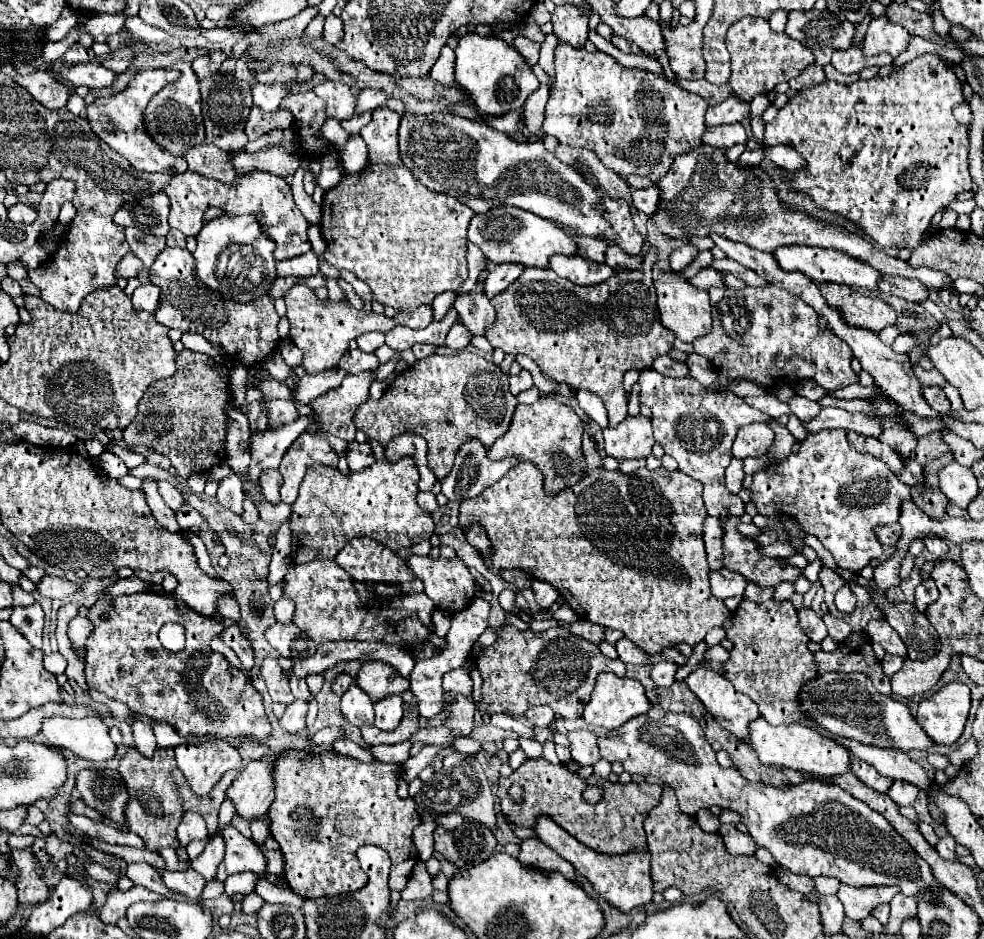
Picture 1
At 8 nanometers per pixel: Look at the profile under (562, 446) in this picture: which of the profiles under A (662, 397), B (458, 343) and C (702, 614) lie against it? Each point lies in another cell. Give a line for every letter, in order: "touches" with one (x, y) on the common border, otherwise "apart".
A: apart
B: apart
C: touches (542, 479)

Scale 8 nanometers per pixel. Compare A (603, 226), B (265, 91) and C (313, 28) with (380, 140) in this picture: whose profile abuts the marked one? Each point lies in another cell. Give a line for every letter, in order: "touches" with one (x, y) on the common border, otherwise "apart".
A: touches (397, 141)
B: apart
C: apart

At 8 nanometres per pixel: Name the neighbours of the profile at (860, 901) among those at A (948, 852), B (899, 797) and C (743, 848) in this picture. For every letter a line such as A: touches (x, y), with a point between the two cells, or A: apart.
A: apart
B: apart
C: apart

